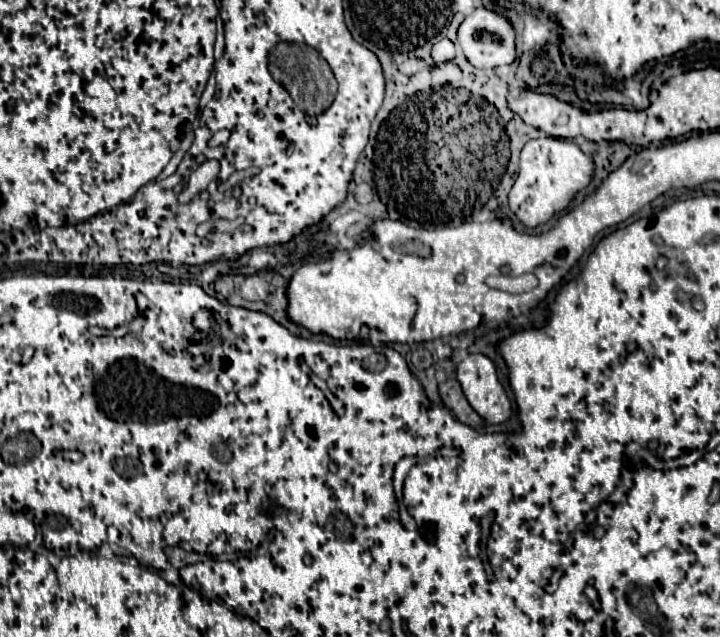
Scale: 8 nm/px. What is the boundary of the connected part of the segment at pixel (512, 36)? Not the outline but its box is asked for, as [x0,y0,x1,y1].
[458,6,518,68]

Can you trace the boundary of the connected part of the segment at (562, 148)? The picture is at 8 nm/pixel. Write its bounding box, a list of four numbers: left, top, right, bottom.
[510,136,592,226]

